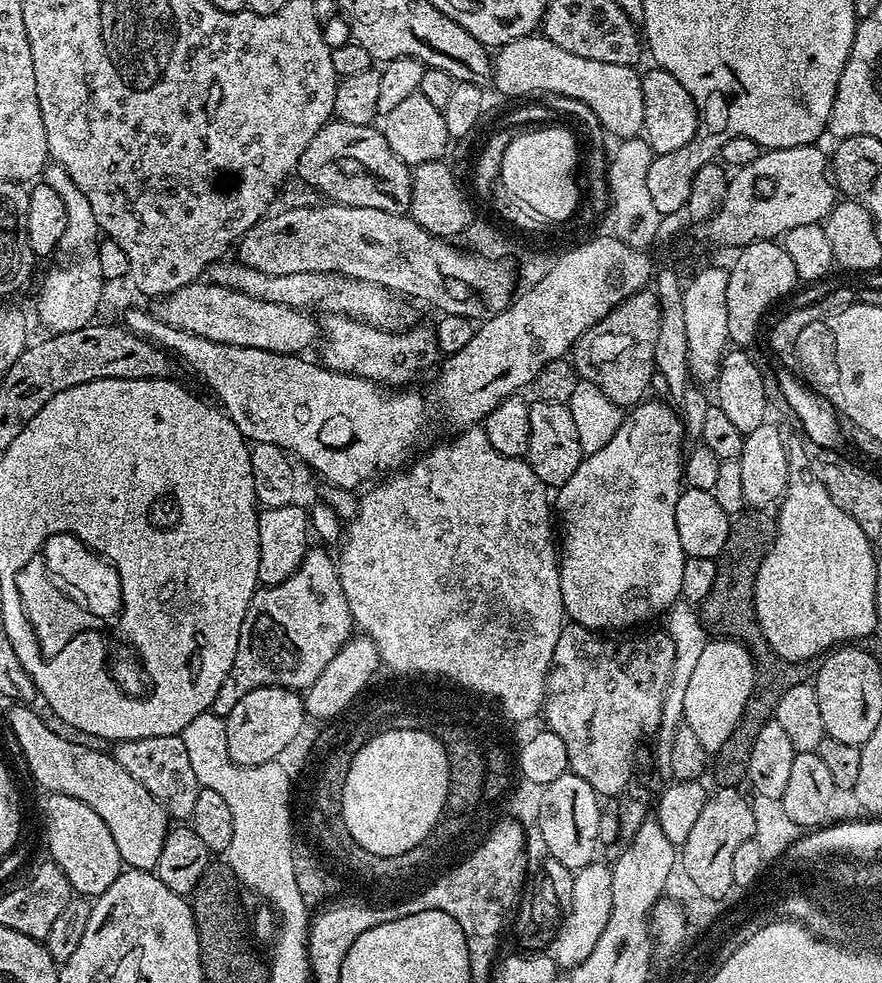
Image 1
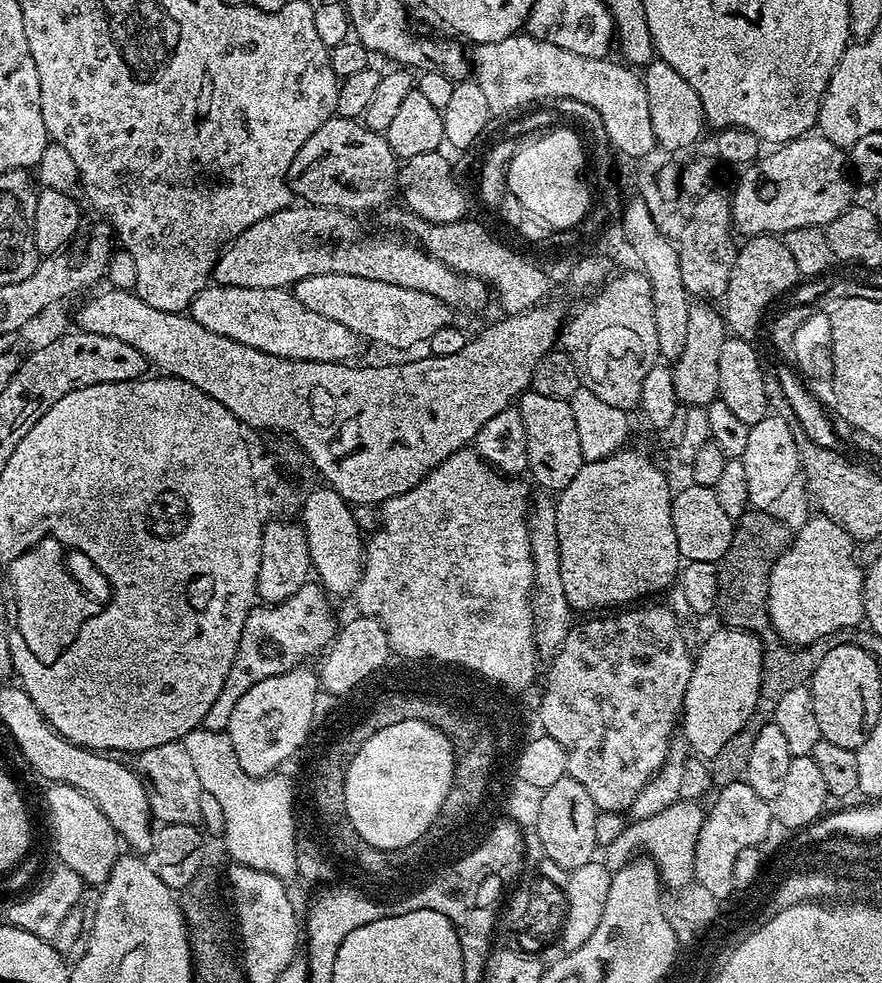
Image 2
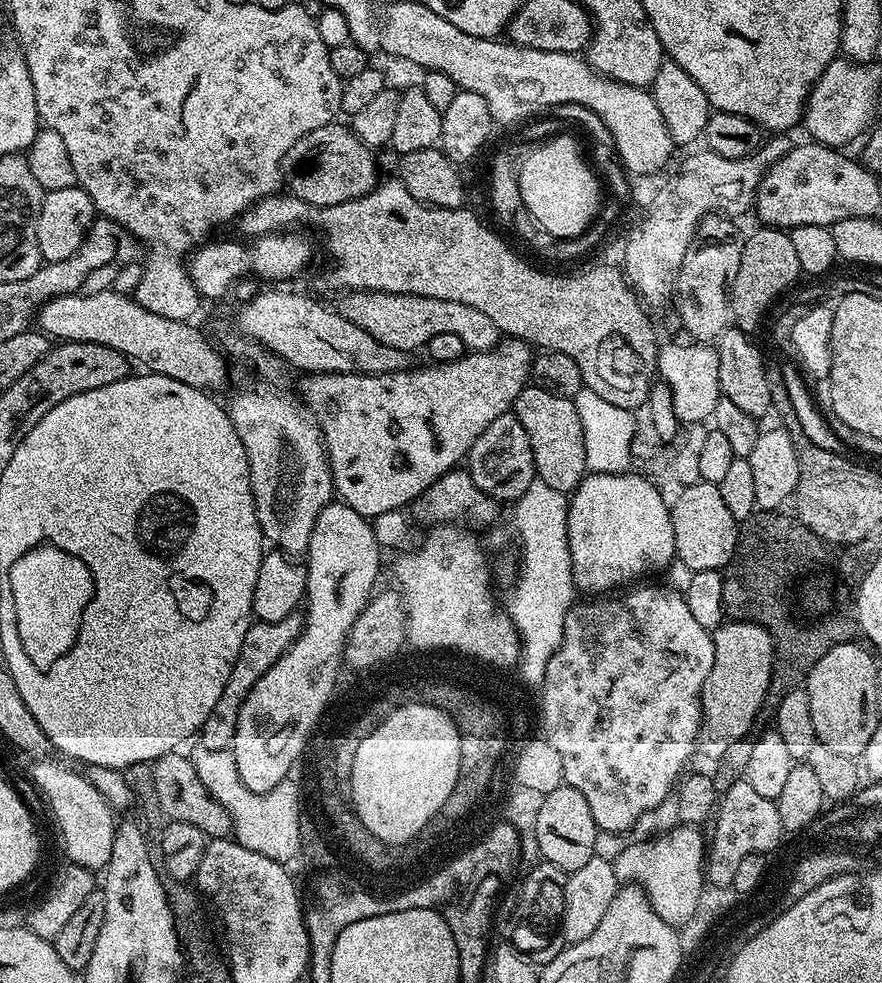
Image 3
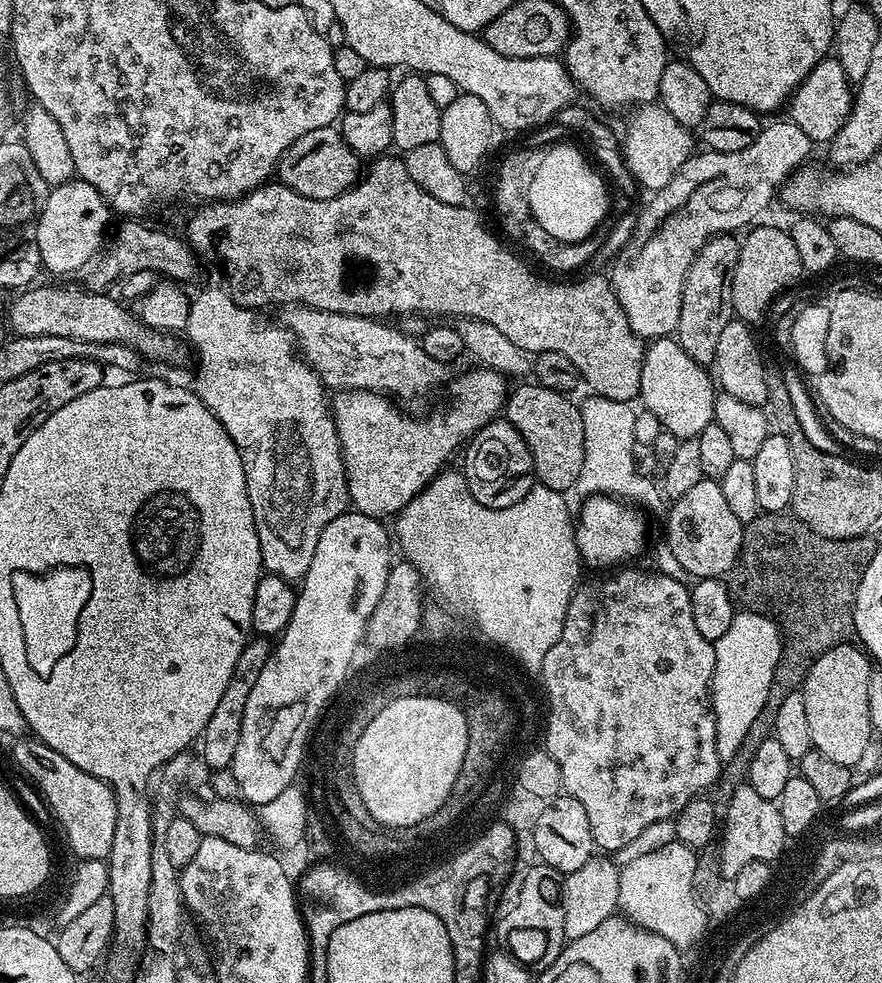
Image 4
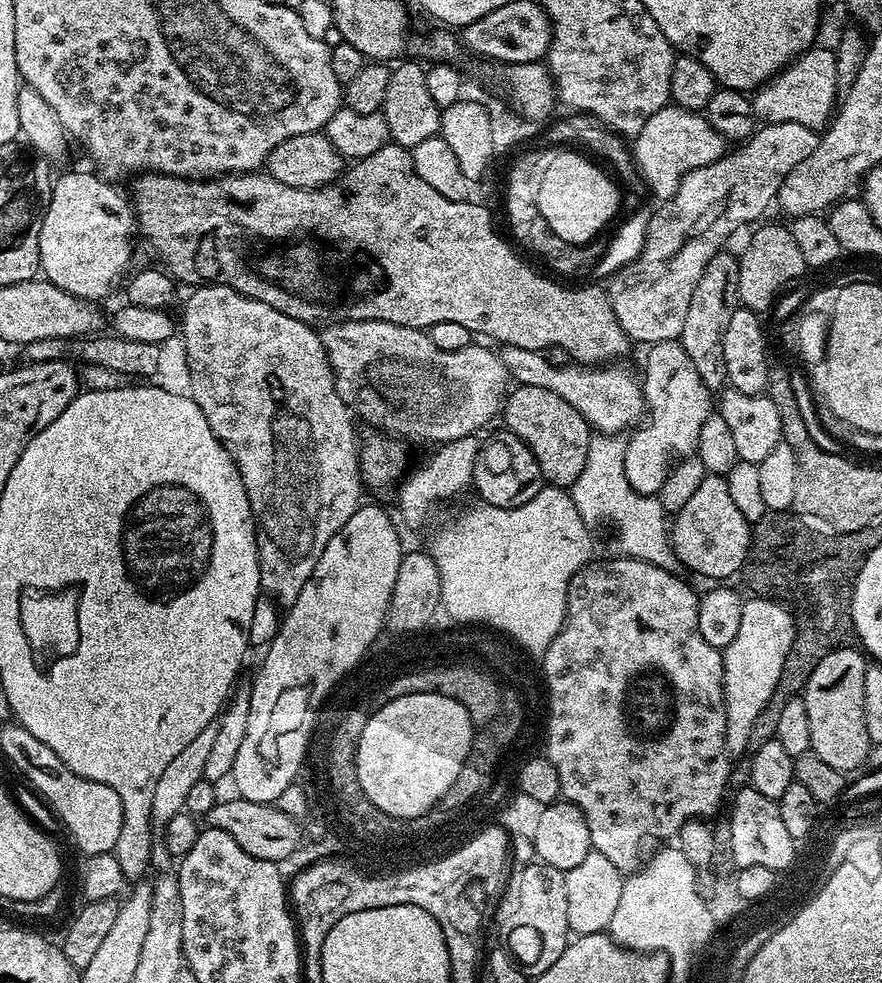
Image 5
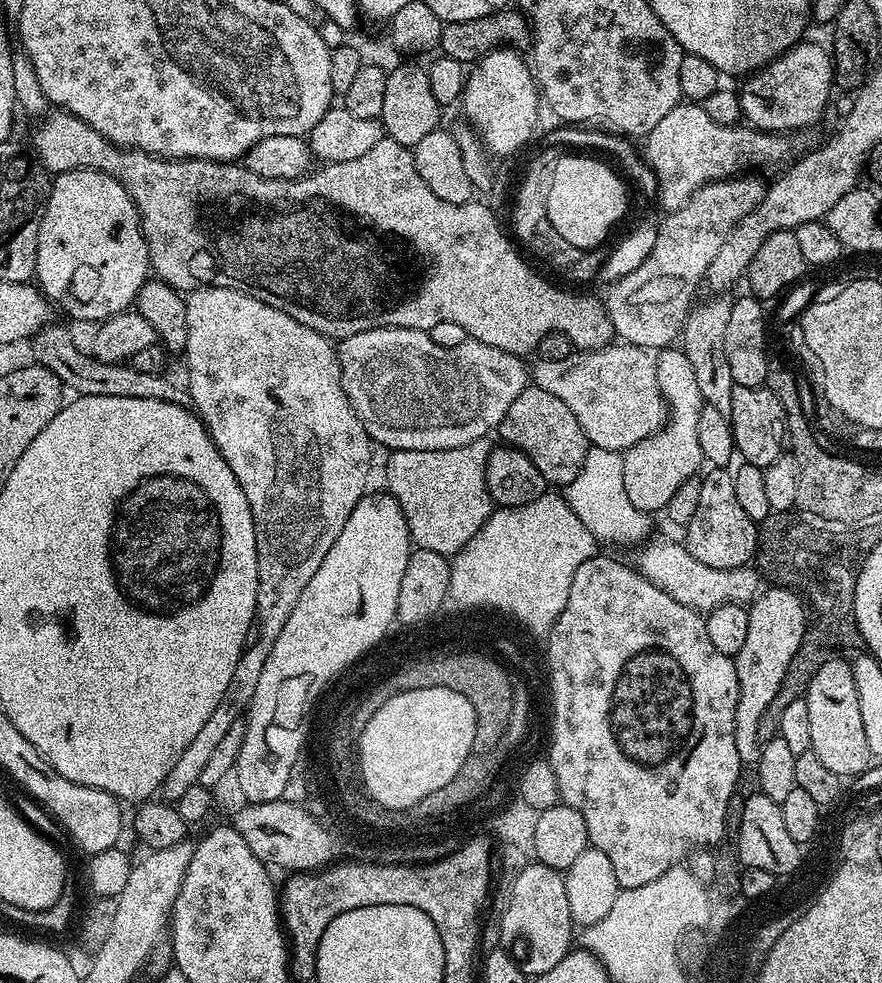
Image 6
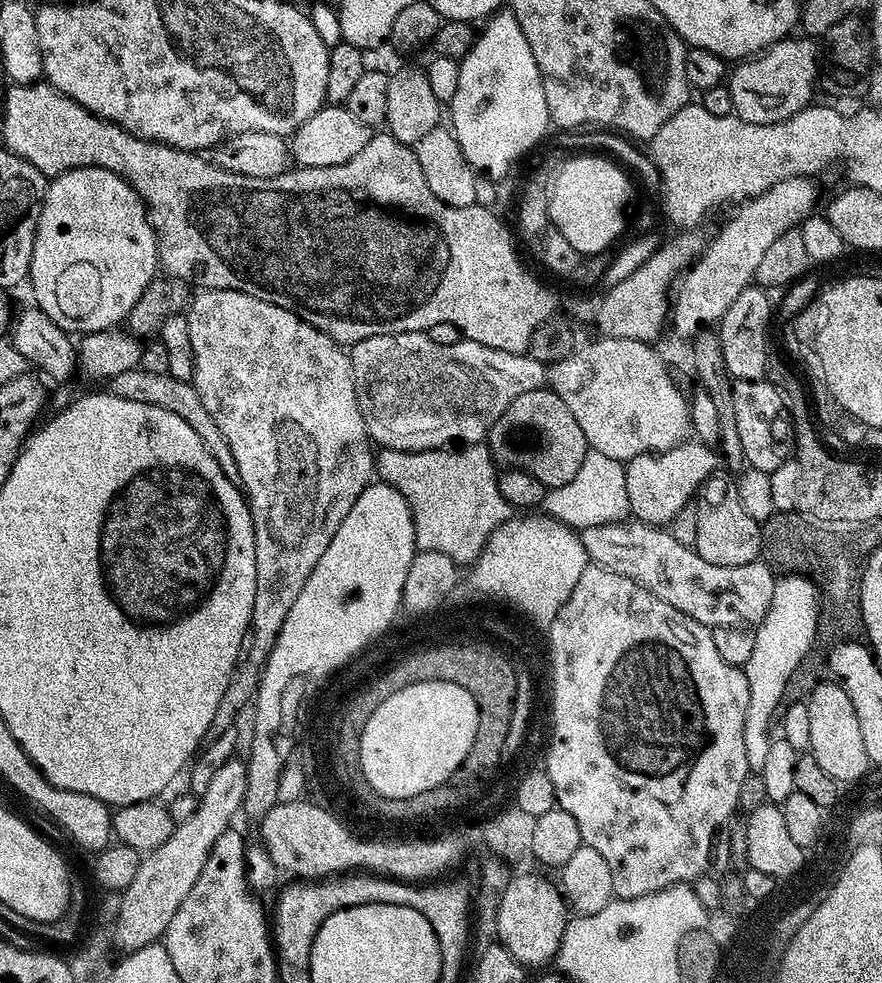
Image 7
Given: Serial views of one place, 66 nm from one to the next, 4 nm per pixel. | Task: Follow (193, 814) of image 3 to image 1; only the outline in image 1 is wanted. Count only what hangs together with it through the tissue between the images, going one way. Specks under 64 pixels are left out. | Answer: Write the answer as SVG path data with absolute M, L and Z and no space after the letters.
M183 735L118 740L111 745L110 754L118 766L122 766L122 770L134 778L134 782L146 786L148 793L164 807L173 821L184 822L191 817L201 787L198 778L194 778Z

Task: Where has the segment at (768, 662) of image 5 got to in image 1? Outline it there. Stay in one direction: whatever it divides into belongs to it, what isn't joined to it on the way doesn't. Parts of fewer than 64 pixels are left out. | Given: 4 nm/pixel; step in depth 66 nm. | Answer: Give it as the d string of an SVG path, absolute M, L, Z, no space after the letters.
M712 638L707 641L684 697L685 725L692 728L707 753L714 754L730 738L756 686L754 657L737 640Z

